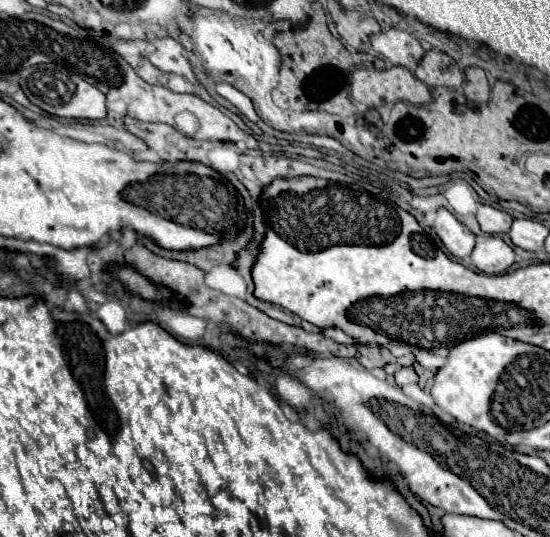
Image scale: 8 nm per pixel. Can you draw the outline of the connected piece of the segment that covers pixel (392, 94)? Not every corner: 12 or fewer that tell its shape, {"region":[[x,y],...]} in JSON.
{"region":[[405,67],[355,69],[351,97],[367,107],[425,105],[431,91]]}

